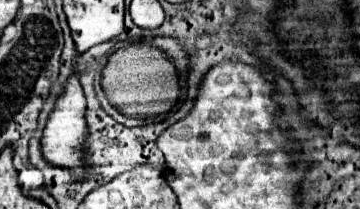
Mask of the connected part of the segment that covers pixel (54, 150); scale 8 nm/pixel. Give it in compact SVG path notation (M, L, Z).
M78 74L72 75L68 79L64 95L58 99L56 109L50 113L50 119L46 123L44 135L42 135L42 153L46 161L58 167L70 167L76 171L78 179L84 179L86 173L82 171L84 167L84 139L86 139L86 121L84 121L84 109L86 109L86 99Z

